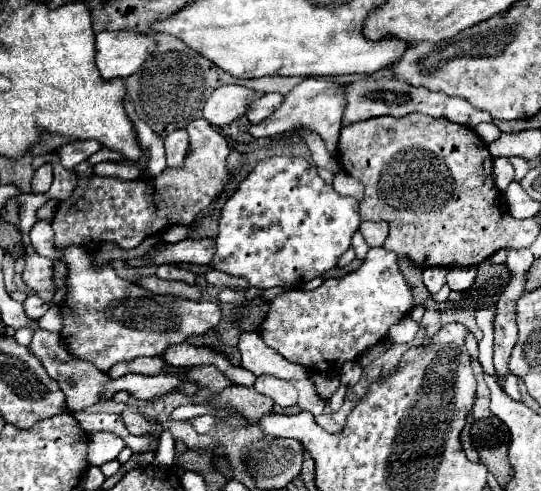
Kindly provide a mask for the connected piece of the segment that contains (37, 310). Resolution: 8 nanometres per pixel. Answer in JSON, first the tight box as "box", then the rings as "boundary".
{"box":[24,294,48,320],"boundary":[[[32,294],[32,296],[28,296],[28,298],[24,300],[24,310],[26,310],[26,314],[28,314],[30,318],[38,320],[38,318],[42,318],[42,316],[44,316],[44,312],[48,310],[48,304],[46,304],[46,302],[42,302],[42,298],[40,298],[40,296]]]}

